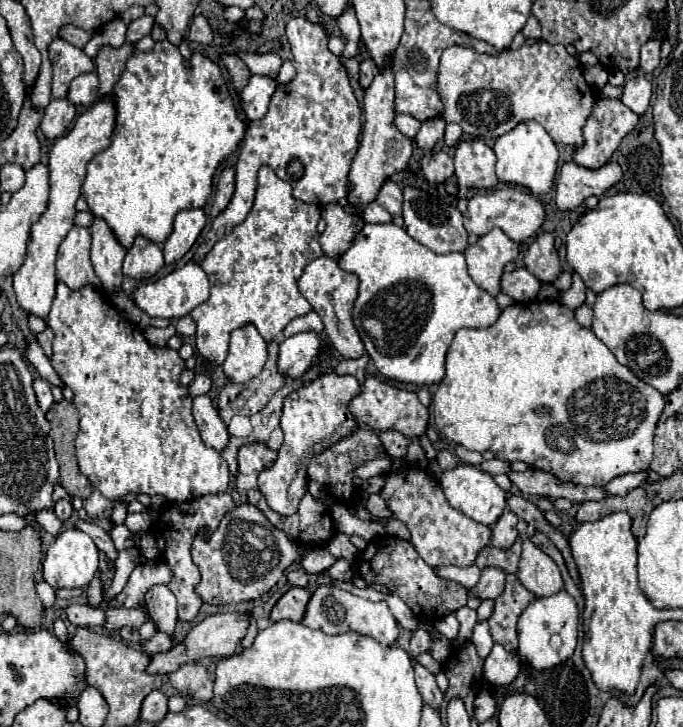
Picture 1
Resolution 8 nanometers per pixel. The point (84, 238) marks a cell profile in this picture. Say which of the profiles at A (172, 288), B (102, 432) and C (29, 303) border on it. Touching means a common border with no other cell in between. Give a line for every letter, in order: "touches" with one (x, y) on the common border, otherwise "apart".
A: apart
B: touches (79, 287)
C: touches (57, 252)

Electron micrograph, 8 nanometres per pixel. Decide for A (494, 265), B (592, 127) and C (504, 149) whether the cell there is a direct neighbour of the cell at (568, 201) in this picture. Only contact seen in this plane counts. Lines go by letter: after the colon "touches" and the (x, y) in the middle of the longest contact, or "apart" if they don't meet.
A: apart
B: touches (590, 167)
C: touches (556, 175)

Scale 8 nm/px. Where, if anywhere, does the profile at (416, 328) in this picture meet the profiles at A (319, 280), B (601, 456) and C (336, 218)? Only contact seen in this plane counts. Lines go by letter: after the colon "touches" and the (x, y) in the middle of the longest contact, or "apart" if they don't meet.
A: touches (354, 302)
B: touches (454, 336)
C: touches (352, 242)

